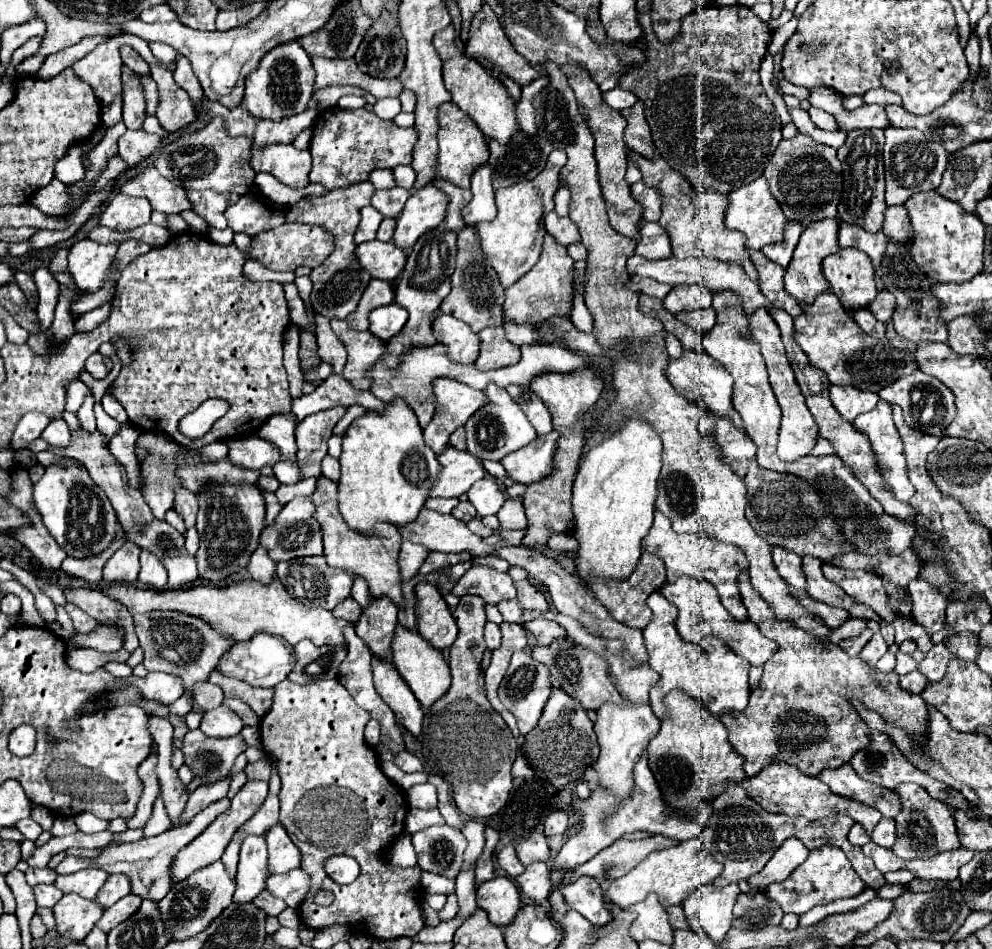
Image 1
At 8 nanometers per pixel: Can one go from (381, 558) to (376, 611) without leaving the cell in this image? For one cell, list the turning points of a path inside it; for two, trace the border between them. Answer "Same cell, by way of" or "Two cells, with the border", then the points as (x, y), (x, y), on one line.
Two cells, with the border (372, 599), (379, 599), (384, 597), (390, 598), (393, 601), (393, 604), (395, 604), (395, 606), (397, 606), (398, 609), (400, 609)

